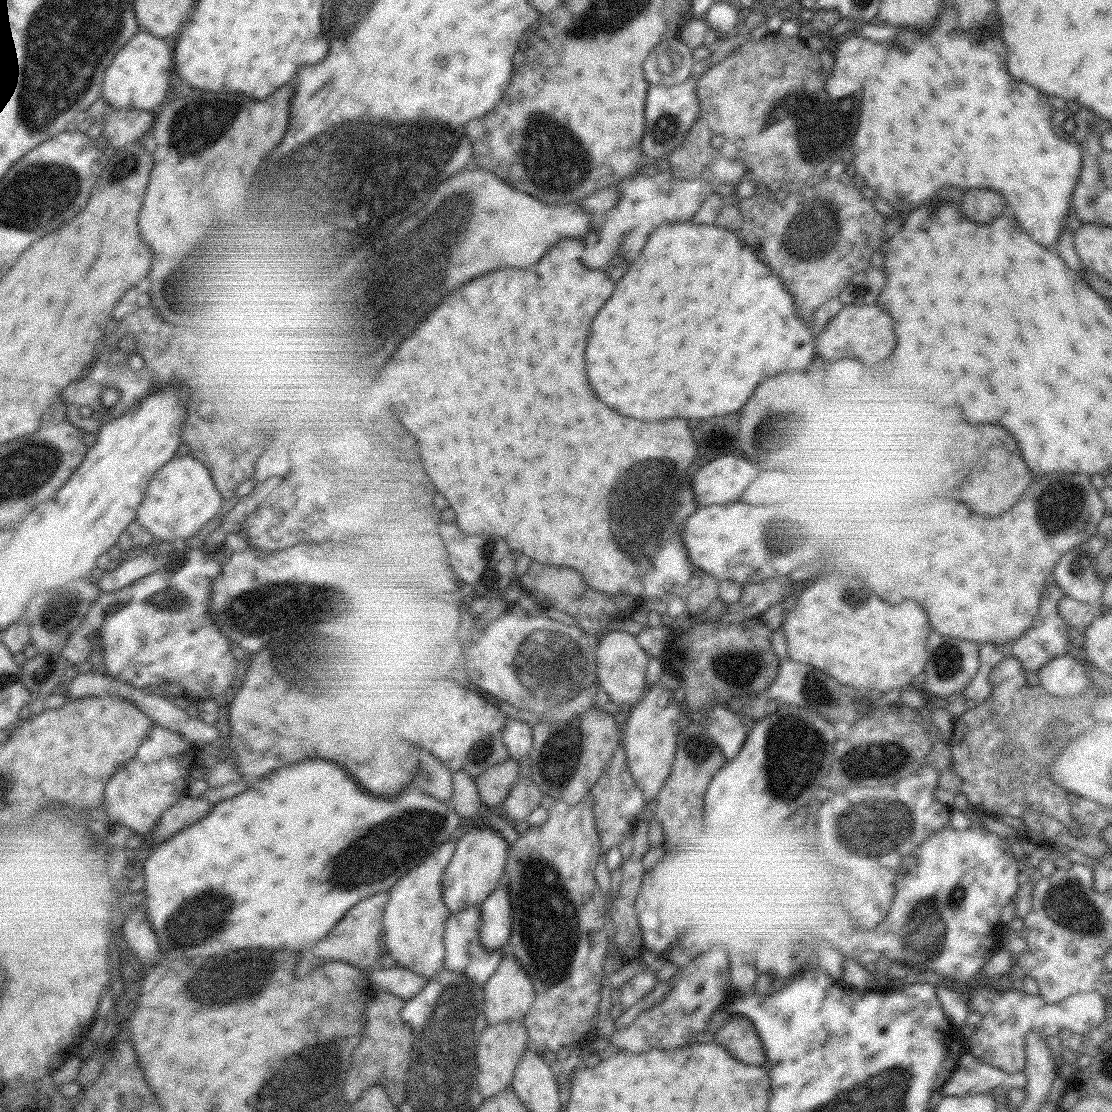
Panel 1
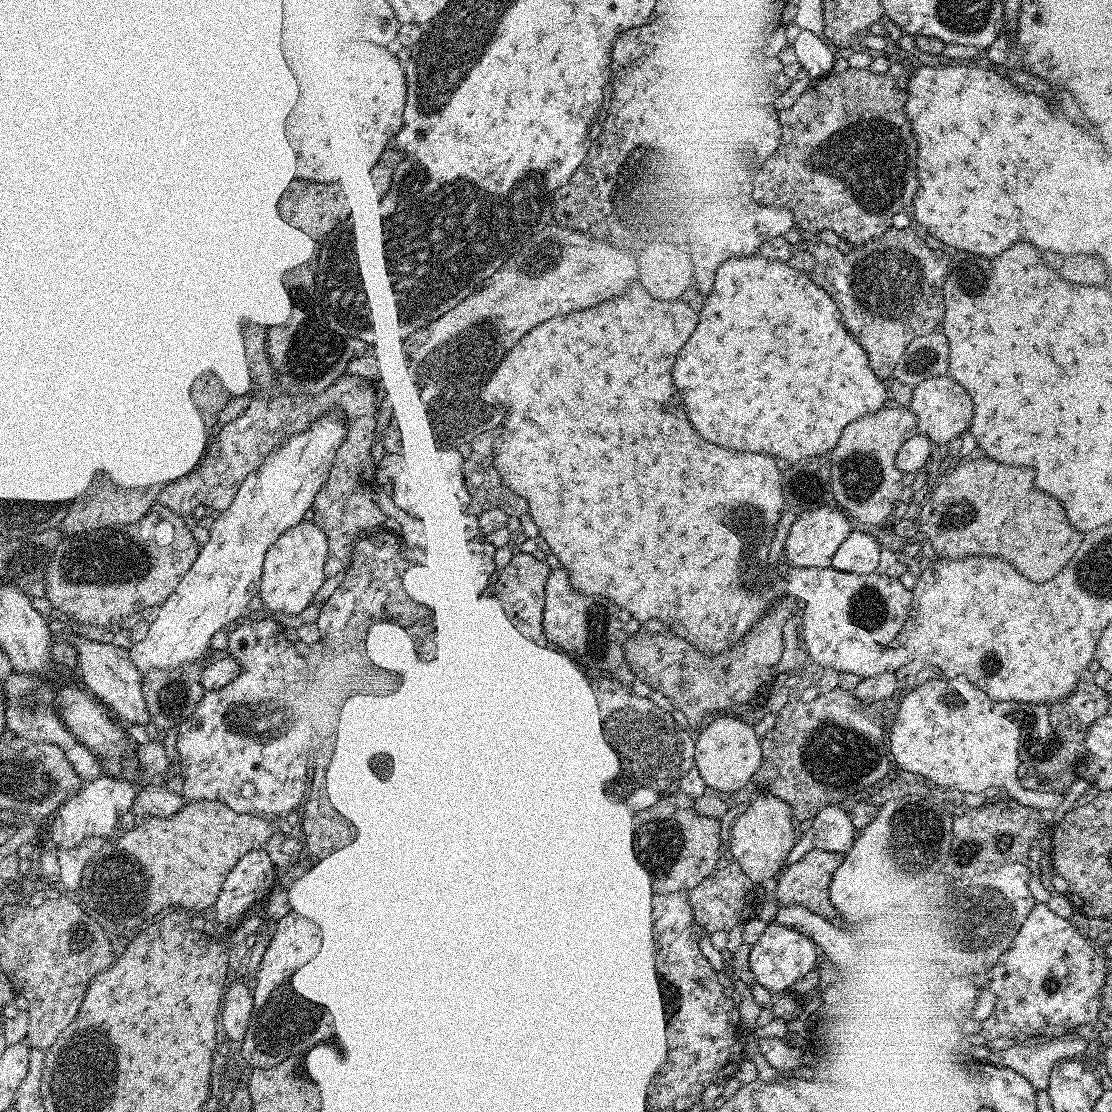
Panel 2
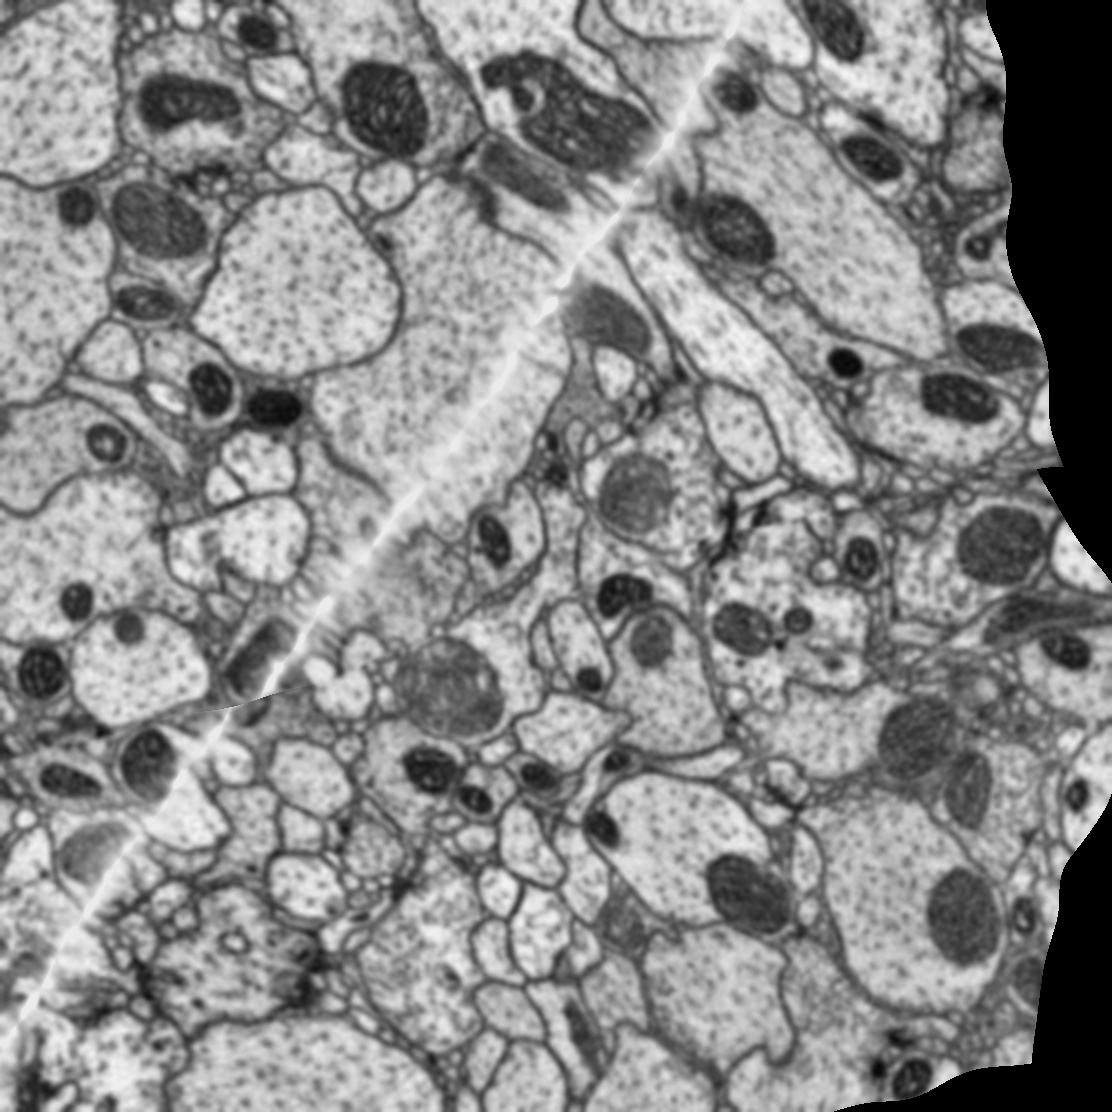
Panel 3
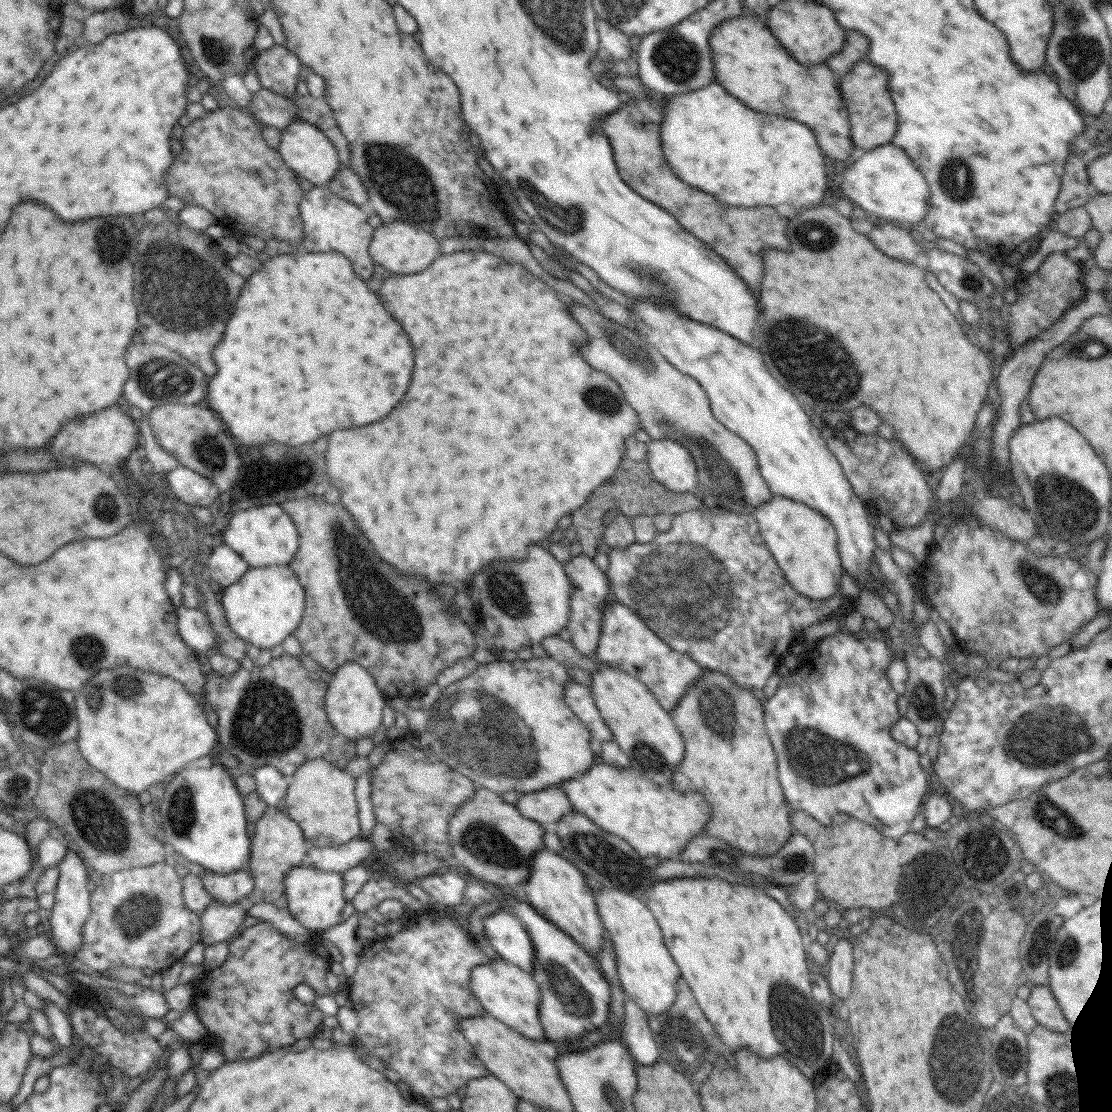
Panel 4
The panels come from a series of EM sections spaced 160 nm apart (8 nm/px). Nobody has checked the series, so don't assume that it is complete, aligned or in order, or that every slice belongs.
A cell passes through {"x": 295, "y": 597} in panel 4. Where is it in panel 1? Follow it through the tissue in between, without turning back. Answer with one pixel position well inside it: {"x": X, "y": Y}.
{"x": 740, "y": 542}

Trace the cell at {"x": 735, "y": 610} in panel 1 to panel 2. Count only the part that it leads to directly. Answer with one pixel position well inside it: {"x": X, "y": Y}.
{"x": 880, "y": 688}

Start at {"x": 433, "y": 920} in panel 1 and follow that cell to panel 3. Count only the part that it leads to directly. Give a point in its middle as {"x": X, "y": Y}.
{"x": 586, "y": 888}

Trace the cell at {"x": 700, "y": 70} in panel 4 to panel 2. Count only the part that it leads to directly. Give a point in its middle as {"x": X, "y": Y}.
{"x": 380, "y": 26}

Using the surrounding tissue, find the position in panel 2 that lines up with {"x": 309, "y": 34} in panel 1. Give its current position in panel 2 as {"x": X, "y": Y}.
{"x": 393, "y": 118}

